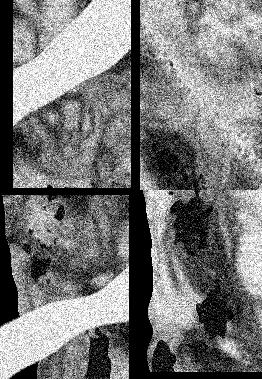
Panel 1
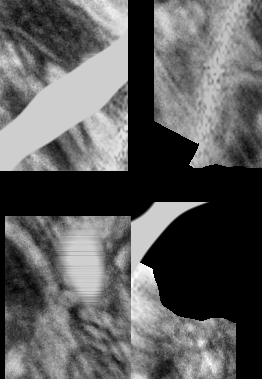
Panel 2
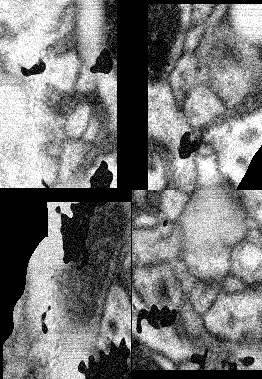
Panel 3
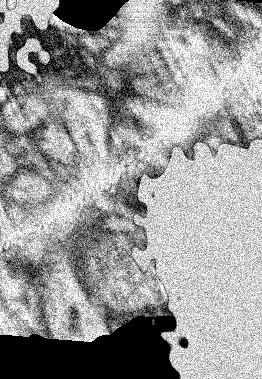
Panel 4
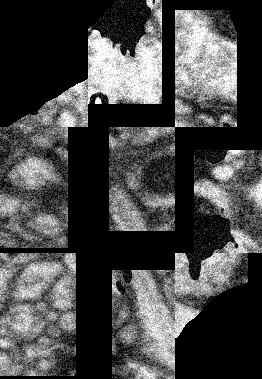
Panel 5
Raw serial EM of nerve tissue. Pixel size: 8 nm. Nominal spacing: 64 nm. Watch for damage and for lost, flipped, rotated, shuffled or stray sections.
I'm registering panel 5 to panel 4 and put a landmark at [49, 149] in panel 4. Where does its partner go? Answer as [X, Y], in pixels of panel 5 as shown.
[33, 232]

